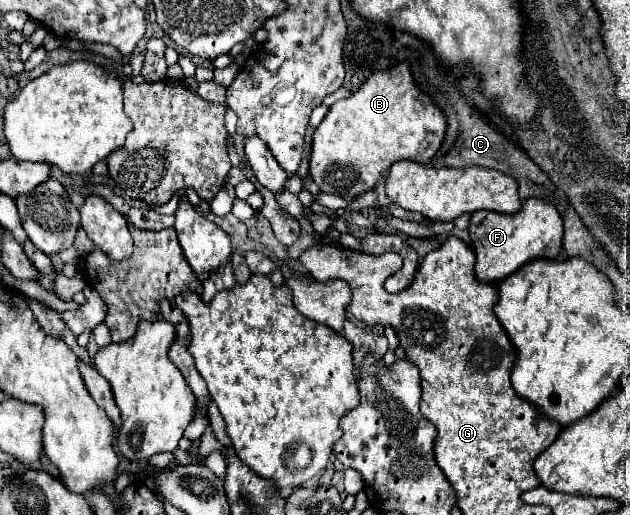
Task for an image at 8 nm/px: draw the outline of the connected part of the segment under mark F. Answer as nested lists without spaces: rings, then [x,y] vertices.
[[[529,197],[525,199],[525,209],[517,211],[515,215],[499,215],[497,211],[475,211],[471,215],[469,235],[477,255],[477,279],[497,283],[531,259],[559,257],[563,245],[563,219],[553,203]]]

